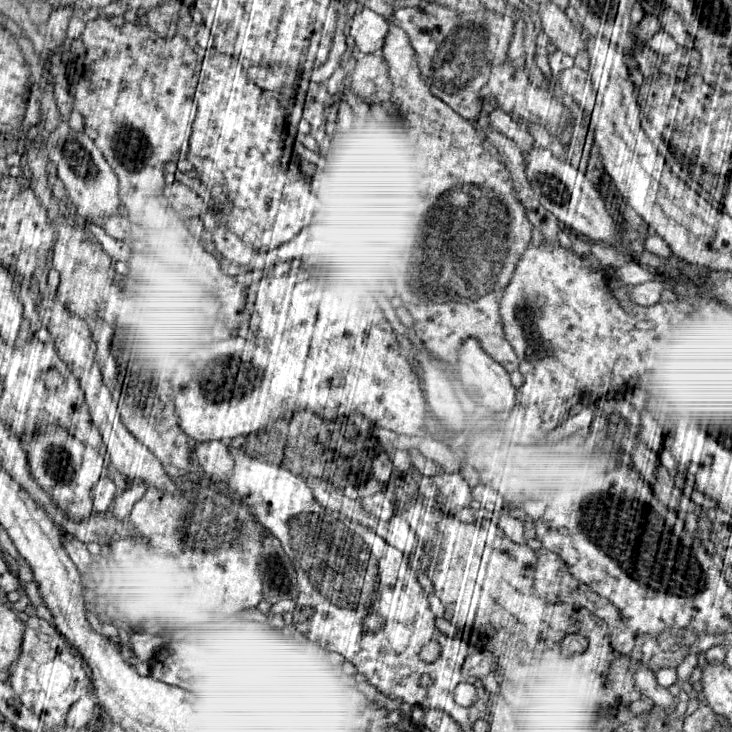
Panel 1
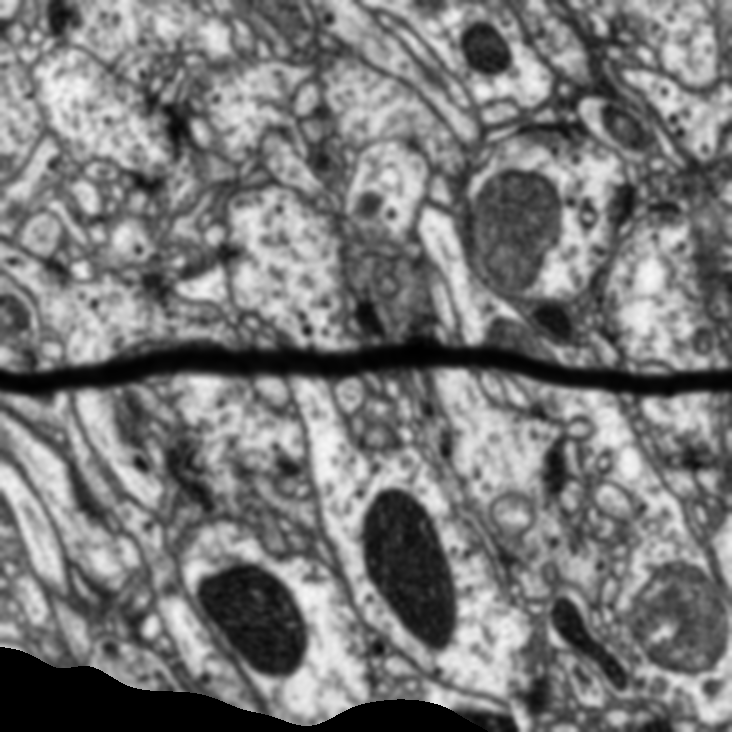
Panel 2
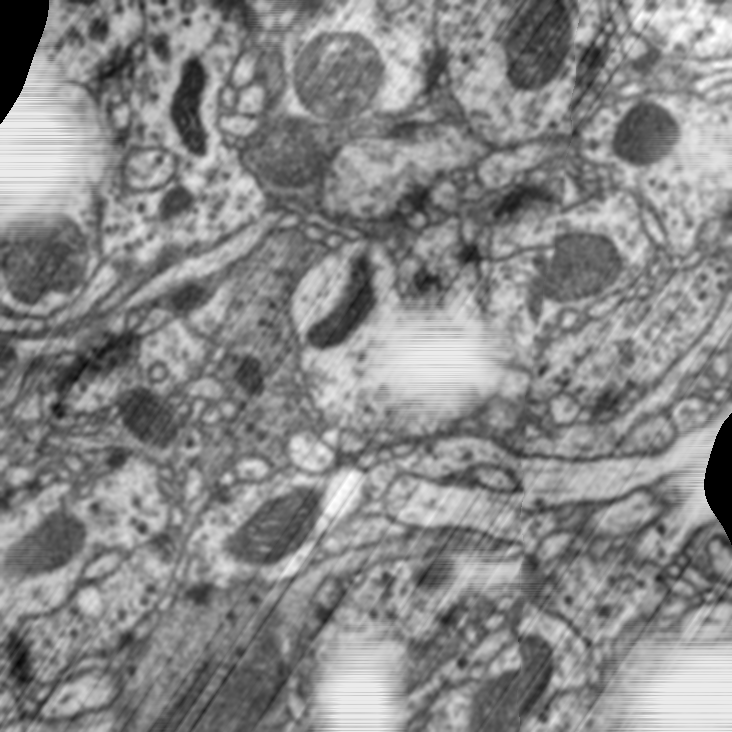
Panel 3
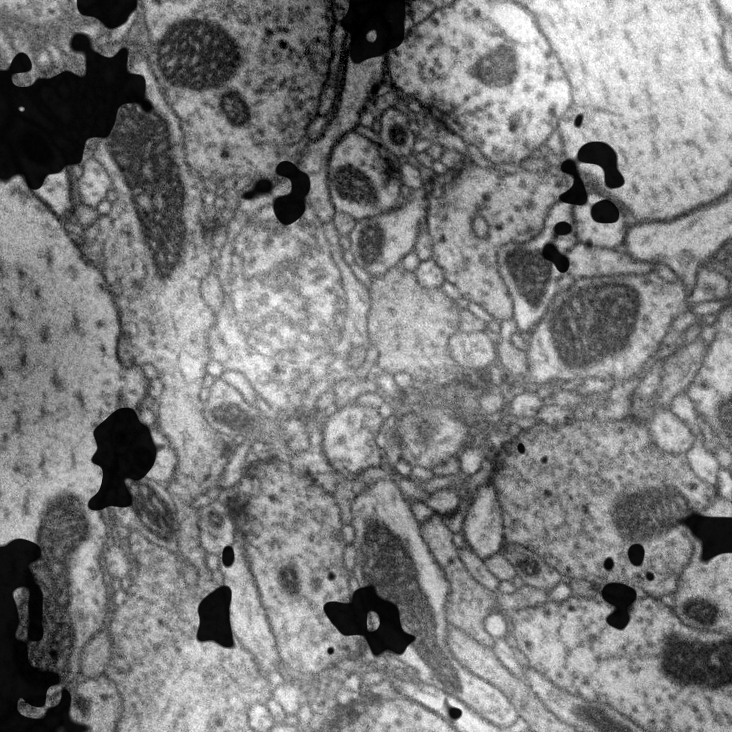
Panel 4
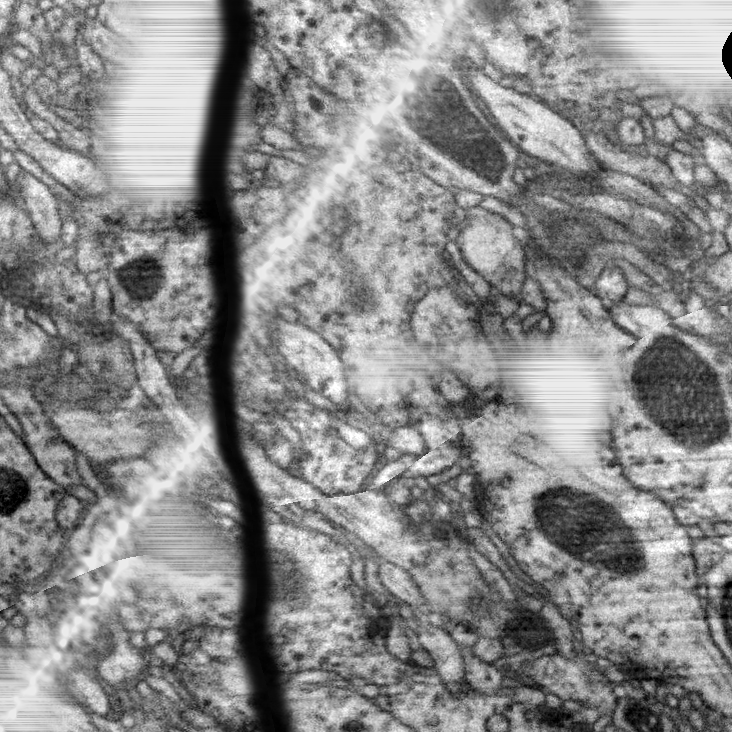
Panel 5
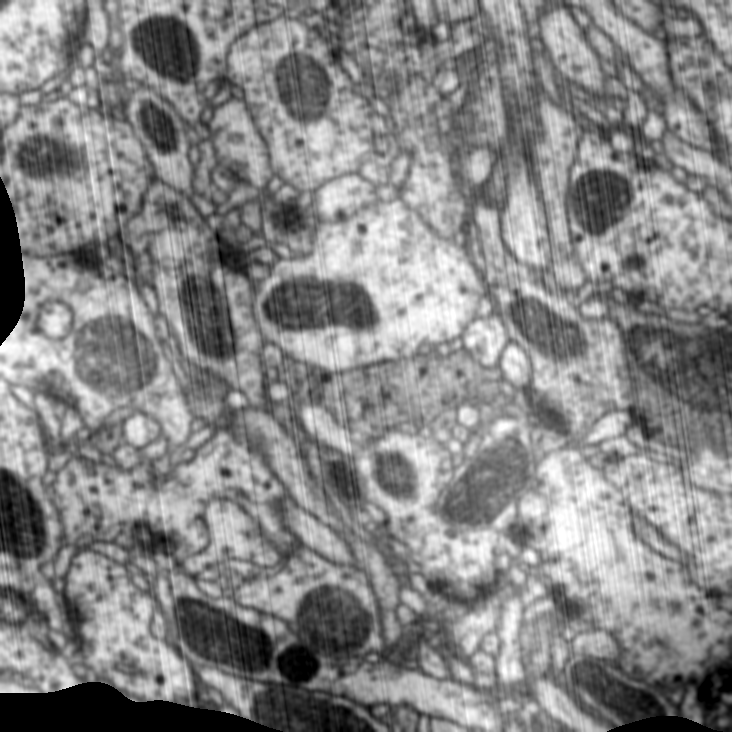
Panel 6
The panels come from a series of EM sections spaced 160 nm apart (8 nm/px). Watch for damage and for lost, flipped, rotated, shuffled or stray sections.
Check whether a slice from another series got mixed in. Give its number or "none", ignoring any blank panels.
4

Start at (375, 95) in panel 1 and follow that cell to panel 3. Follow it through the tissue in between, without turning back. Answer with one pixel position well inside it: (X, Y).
(650, 434)

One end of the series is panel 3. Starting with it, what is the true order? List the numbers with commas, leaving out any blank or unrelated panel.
3, 6, 1, 2, 5

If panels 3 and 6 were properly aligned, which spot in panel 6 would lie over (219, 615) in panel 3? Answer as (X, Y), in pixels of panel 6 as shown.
(663, 398)

